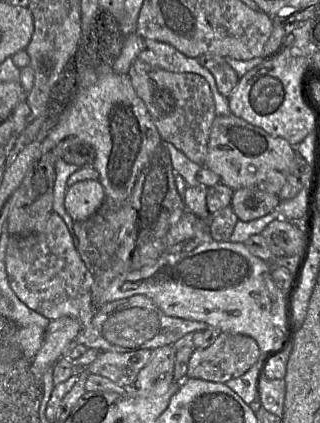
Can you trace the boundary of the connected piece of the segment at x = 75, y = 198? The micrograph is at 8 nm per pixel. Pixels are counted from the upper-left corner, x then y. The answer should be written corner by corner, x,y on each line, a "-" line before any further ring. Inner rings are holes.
84,180
67,187
65,208
74,221
90,218
106,199
99,180

